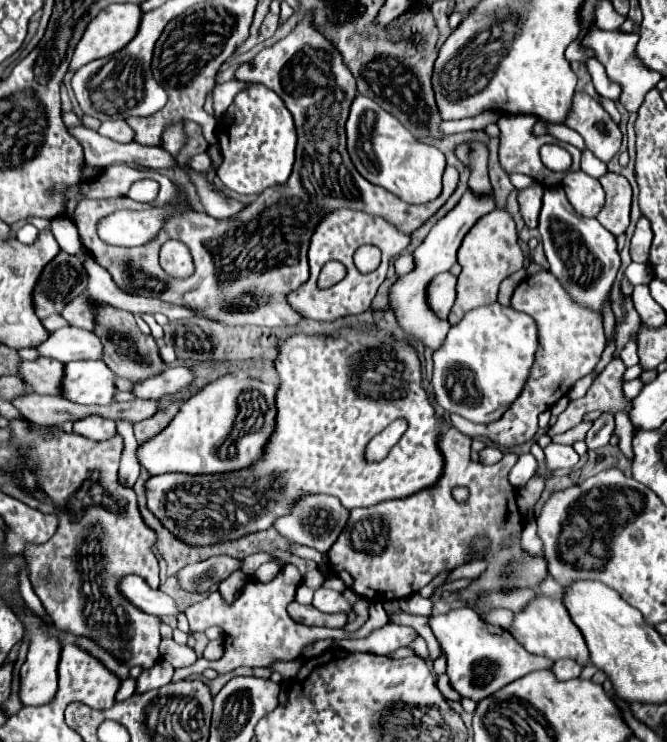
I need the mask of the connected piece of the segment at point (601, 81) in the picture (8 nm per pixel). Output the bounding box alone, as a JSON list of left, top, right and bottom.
[586,57,620,101]

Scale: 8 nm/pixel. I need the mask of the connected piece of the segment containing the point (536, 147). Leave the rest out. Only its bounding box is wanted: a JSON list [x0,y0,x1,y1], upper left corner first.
[498,115,580,187]

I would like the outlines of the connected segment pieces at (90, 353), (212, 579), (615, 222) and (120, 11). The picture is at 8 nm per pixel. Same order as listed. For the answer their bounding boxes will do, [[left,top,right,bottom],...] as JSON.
[[36,327,102,363],[176,557,242,593],[598,172,632,235],[70,3,142,71]]

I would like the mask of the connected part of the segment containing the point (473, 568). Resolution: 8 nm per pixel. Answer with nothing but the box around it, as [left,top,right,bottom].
[442,561,487,585]

